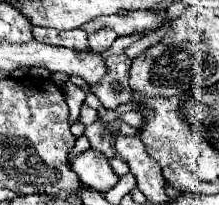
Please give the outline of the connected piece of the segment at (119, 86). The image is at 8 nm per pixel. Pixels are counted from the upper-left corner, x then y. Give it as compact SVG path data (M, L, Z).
M114 55L106 59L106 69L108 73L96 83L88 85L90 91L100 99L104 109L116 109L118 105L130 103L132 91L128 87L128 67L130 59L126 55Z

